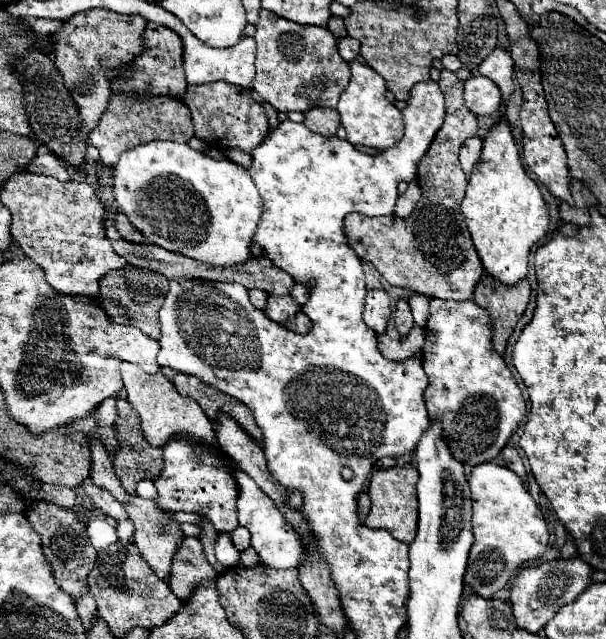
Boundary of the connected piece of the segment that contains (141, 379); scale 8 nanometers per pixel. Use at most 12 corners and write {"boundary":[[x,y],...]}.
{"boundary":[[120,371],[142,437],[218,447],[214,427],[164,373]]}

